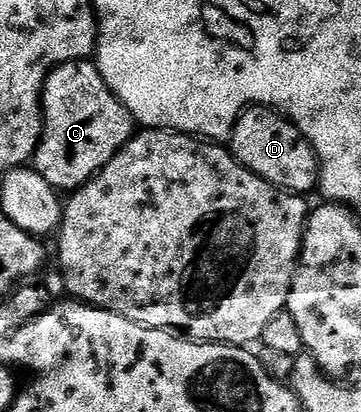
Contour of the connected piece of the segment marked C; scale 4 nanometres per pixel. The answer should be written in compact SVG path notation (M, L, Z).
M92 60L55 66L44 81L42 105L44 131L36 145L34 168L40 173L42 180L46 180L46 184L50 184L58 192L81 190L99 170L106 168L106 164L114 160L114 156L130 141L134 133L132 113L117 100L114 92L110 92L106 80L102 80L95 61Z

